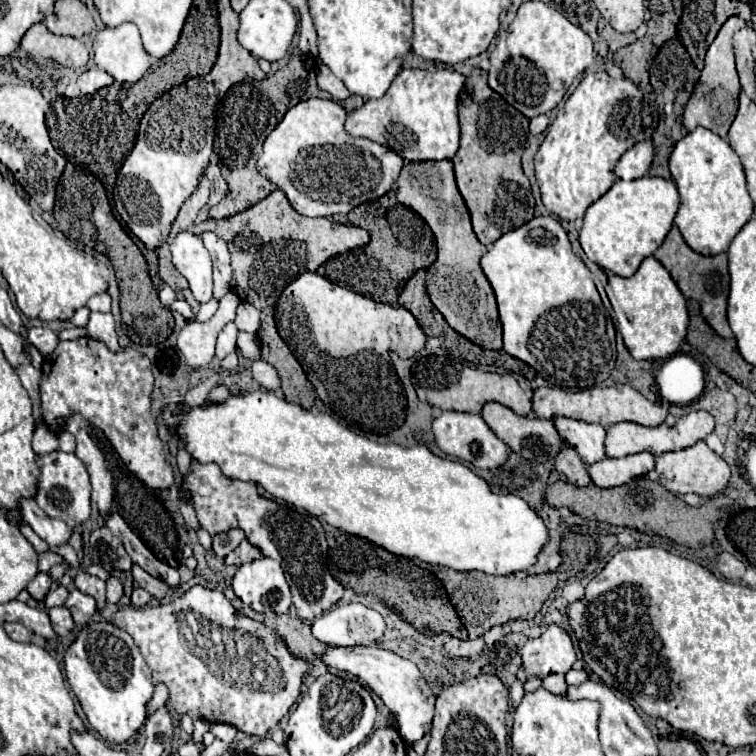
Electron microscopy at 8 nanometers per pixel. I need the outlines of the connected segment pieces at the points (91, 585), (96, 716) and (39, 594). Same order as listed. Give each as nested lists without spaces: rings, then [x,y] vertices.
[[[78,571],[78,575],[74,577],[74,585],[86,593],[86,595],[92,595],[98,603],[98,607],[104,607],[106,603],[106,589],[104,589],[104,581],[100,581],[98,577],[92,577],[88,575],[86,571]]]
[[[106,621],[88,623],[66,651],[64,669],[68,685],[102,739],[114,745],[128,743],[146,725],[148,701],[154,693],[152,675],[140,649],[126,631]]]
[[[38,573],[30,583],[28,583],[28,593],[36,599],[36,601],[42,601],[44,595],[50,591],[50,585],[52,585],[52,579],[48,573]]]

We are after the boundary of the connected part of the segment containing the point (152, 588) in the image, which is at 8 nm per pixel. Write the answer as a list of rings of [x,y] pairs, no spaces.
[[[134,565],[132,567],[132,573],[134,573],[134,579],[138,581],[138,585],[140,587],[144,587],[152,597],[156,597],[156,599],[162,599],[162,597],[166,597],[170,591],[172,591],[172,587],[168,587],[162,579],[156,579],[156,577],[152,577],[152,575],[148,575],[144,569],[140,569],[138,565]]]

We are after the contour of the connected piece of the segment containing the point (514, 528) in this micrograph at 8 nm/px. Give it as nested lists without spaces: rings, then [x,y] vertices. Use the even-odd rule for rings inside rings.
[[[238,383],[234,387],[230,387],[230,397],[226,401],[220,403],[206,403],[206,405],[194,405],[190,407],[186,403],[186,391],[180,391],[180,387],[168,387],[164,391],[160,391],[156,403],[160,405],[160,411],[156,415],[156,423],[160,423],[170,435],[176,435],[178,439],[182,439],[186,451],[190,453],[190,457],[198,463],[216,463],[222,473],[228,479],[238,479],[238,481],[252,481],[256,485],[260,485],[264,491],[268,491],[274,499],[278,501],[286,501],[294,507],[302,507],[306,509],[310,515],[326,521],[332,527],[344,529],[350,535],[358,535],[364,537],[380,547],[384,547],[386,551],[394,553],[394,555],[402,555],[402,557],[418,557],[426,563],[434,563],[434,565],[444,565],[456,571],[484,571],[488,575],[510,575],[516,571],[526,571],[530,565],[534,565],[540,549],[546,545],[548,541],[548,533],[546,527],[542,523],[542,519],[516,495],[496,495],[490,491],[490,487],[486,485],[486,481],[478,479],[466,465],[462,465],[460,461],[450,461],[450,459],[440,459],[436,455],[430,453],[430,449],[426,447],[400,447],[394,443],[378,443],[378,441],[370,441],[364,435],[356,435],[354,431],[350,431],[346,425],[334,421],[332,415],[324,413],[324,411],[310,411],[304,409],[300,403],[292,403],[286,401],[282,397],[278,397],[272,391],[266,389],[252,389],[250,383]]]

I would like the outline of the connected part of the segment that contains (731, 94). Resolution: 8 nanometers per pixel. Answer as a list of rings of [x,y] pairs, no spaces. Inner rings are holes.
[[[730,17],[718,37],[712,41],[712,45],[708,47],[706,59],[704,59],[704,69],[702,75],[698,79],[700,83],[700,95],[704,95],[704,99],[708,99],[708,119],[704,119],[704,127],[710,129],[712,133],[720,135],[722,139],[726,139],[728,129],[736,117],[736,109],[738,109],[738,93],[740,93],[740,83],[738,83],[738,73],[734,67],[734,51],[732,51],[732,35],[734,31],[738,31],[740,27],[744,27],[744,21],[740,17]],[[712,103],[716,103],[716,107],[712,107]]]

